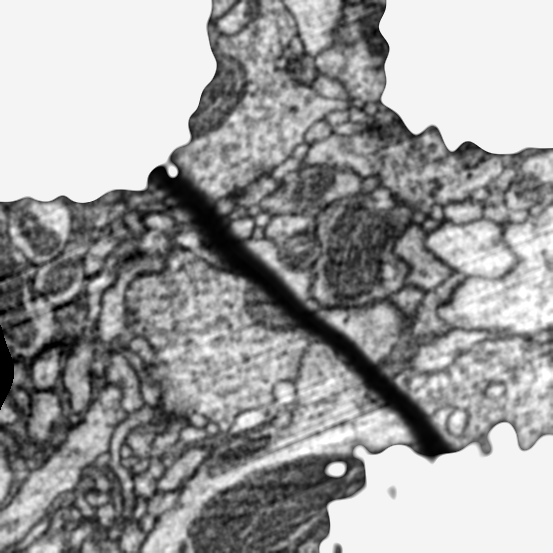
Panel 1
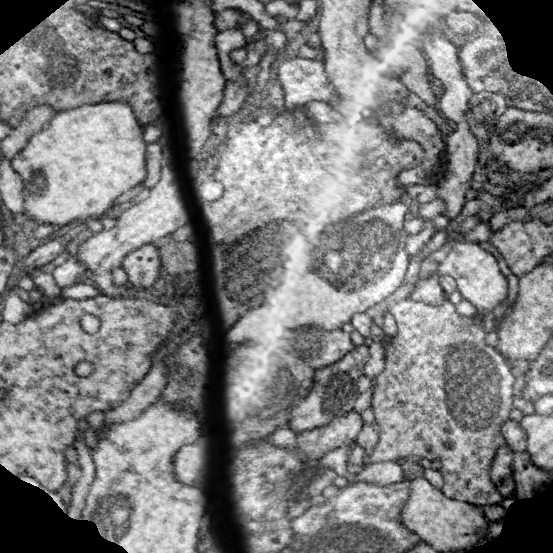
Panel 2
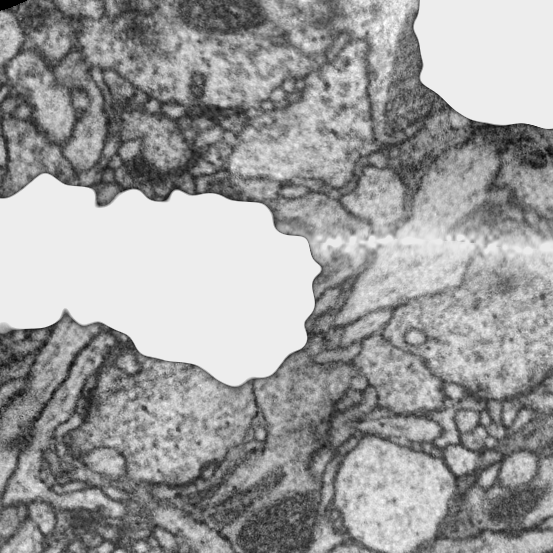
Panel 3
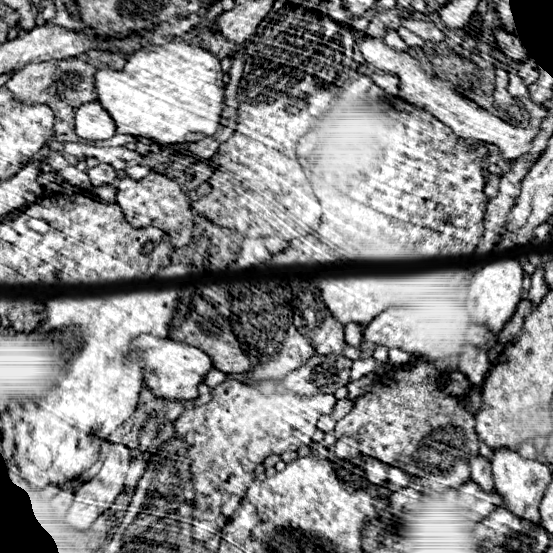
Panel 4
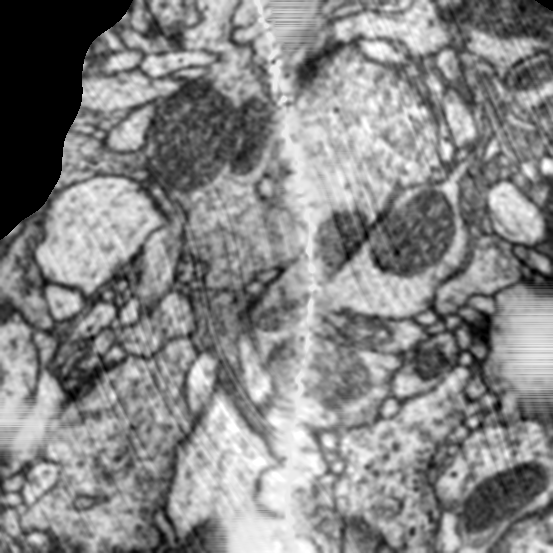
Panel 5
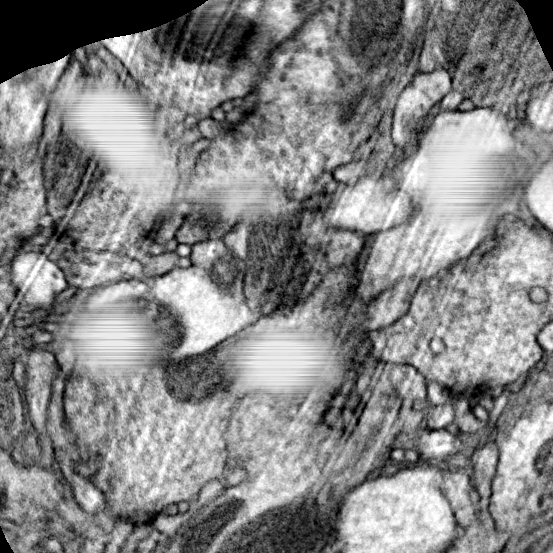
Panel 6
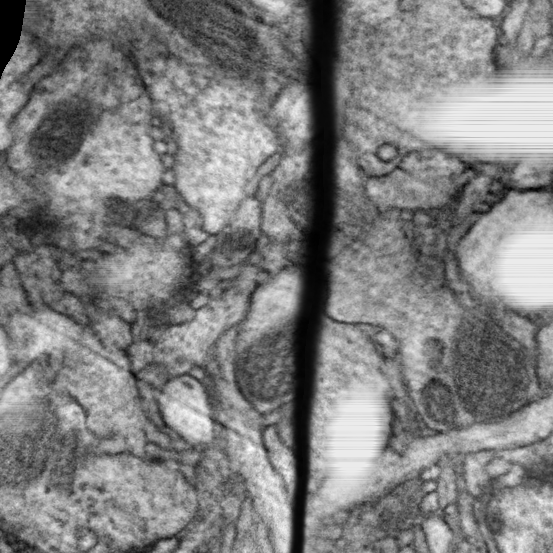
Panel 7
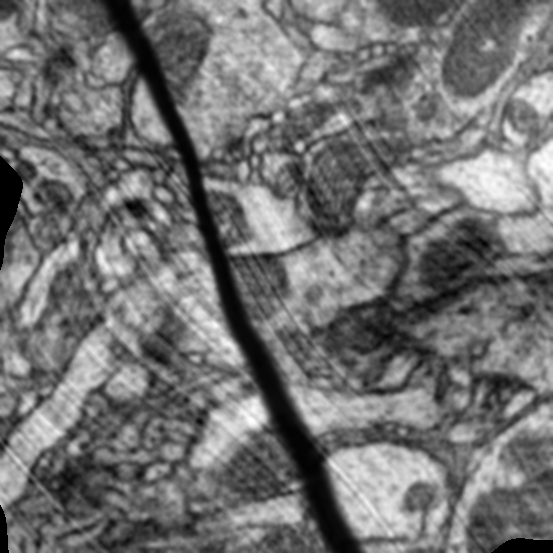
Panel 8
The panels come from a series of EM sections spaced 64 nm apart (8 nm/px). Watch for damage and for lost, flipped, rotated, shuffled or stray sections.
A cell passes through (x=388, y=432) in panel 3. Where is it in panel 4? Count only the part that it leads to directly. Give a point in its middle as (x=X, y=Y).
(x=118, y=157)

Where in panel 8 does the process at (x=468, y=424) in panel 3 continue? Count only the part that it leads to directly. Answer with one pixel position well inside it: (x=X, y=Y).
(x=463, y=397)

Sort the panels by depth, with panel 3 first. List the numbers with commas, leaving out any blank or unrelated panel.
3, 7, 4, 5, 6, 1, 2, 8

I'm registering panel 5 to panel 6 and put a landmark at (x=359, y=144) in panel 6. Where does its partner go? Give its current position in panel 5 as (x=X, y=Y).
(x=331, y=511)

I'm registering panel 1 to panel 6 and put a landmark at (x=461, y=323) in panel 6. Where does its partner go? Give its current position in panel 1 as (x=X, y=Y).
(x=495, y=403)

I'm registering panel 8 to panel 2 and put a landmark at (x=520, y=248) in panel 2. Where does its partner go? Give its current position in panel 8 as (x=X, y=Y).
(x=105, y=107)

